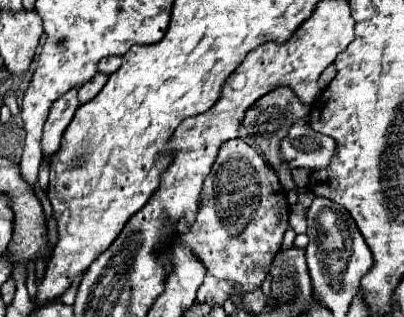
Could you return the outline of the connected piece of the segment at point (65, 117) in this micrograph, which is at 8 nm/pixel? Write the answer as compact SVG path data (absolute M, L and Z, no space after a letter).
M75 87L71 91L67 91L63 97L59 97L51 105L49 117L47 117L45 127L43 127L43 137L41 137L43 159L51 159L57 153L59 141L63 137L63 131L71 123L77 107L79 107L79 101L77 101L77 89Z

